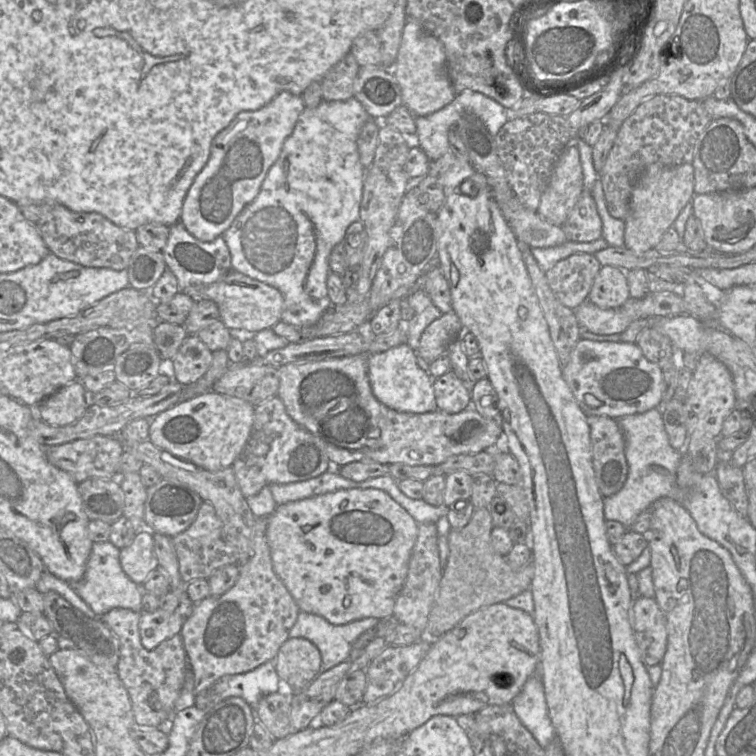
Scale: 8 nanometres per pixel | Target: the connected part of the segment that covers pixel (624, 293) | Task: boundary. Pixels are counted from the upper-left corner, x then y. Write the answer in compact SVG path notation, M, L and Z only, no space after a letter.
M601 266L588 299L603 309L616 309L630 298L627 273L615 266Z

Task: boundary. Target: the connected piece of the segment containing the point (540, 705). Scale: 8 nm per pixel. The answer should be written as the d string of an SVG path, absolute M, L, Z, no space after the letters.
M540 663L510 704L521 723L541 747L545 748L557 738L556 730L548 714Z

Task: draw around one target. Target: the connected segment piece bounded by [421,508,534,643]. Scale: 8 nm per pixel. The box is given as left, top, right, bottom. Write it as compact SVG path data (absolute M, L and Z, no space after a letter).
M477 508L467 525L449 530L449 555L438 594L422 632L422 641L433 643L479 608L504 602L529 589L534 576L532 560L526 562L521 569L513 570L505 556L496 553L491 547L493 527L490 511L487 508Z

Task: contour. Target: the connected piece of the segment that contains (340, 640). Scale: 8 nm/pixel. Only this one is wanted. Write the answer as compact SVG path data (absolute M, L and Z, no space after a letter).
M300 611L289 637L311 641L320 651L323 670L328 670L347 661L357 638L379 622L376 618L364 618L333 625L321 616Z

